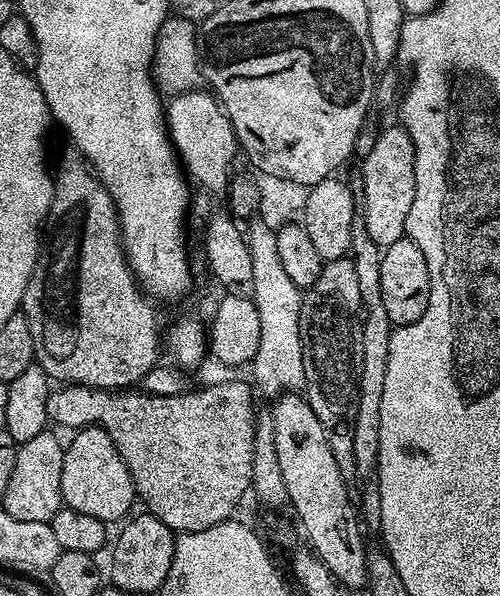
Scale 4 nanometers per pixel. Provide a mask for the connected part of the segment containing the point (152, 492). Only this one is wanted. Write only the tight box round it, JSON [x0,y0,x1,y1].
[47,379,257,533]

